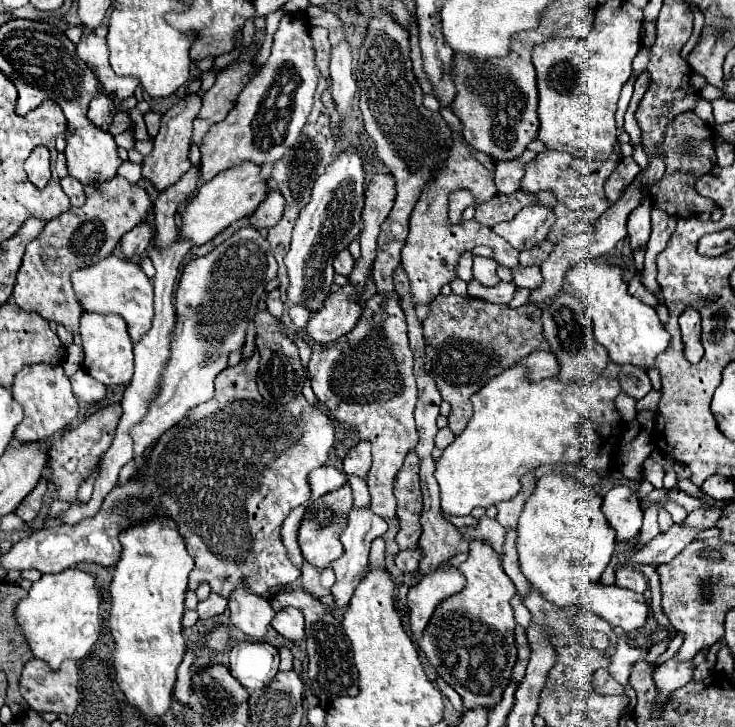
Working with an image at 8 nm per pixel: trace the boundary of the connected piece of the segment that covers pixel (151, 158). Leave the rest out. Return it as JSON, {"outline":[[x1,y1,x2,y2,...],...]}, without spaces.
{"outline":[[197,93,183,95,161,119,159,135,153,139,153,151,143,159,143,177,153,181,153,185,163,191,169,185,177,183,185,171,191,167,189,163,189,145,191,145,191,127,195,121,195,115,201,109,201,97]]}

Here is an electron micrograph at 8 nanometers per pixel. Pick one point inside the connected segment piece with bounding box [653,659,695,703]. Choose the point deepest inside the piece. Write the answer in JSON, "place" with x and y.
{"place":[674,674]}

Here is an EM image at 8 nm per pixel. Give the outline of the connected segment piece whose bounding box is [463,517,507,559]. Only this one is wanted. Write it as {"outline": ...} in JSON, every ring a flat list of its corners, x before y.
{"outline":[[481,517,479,519,479,525,475,527,475,529,471,529,471,527,463,527,463,533,465,535,471,535,473,539,485,539,485,541,489,541,489,545,501,555,501,559,503,559,503,541,505,541,505,535,507,535,507,531,499,525,499,521,497,519,489,519,489,517]]}

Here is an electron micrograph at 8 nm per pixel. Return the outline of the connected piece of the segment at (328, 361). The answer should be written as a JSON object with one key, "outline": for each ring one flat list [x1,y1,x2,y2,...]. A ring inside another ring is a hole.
{"outline":[[393,293,389,299,381,299,379,295,373,295,367,301,367,307,357,321,357,325,337,341,325,345,325,347,313,347,313,355,309,361,309,379,315,395,323,405,329,409,331,415,335,415,343,427,355,427,357,429,357,439,351,441,347,435,343,441,337,445,337,455,343,459,347,451,363,441,369,439,373,445,373,465,367,473,367,485,371,491,371,511,381,515,383,519,395,517,395,495,393,495,393,479,397,471,403,465,405,455,417,445,417,429,415,429,415,403,417,403,417,383,413,375,413,353,409,349,409,339,407,339,407,325,405,325,405,315,399,305,397,295]]}

